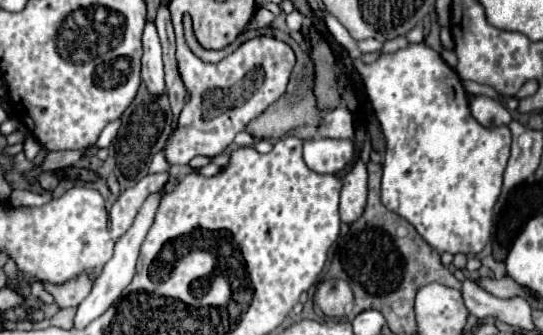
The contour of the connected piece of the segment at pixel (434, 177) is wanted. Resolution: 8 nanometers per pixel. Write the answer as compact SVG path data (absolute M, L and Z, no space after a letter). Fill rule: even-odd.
M409 44L405 50L383 54L379 60L365 64L353 62L363 80L369 104L385 136L385 160L381 180L381 202L387 210L403 216L415 226L425 242L435 250L477 254L491 236L493 206L499 198L503 172L509 160L509 128L483 128L469 112L467 92L457 74L441 60L439 52L429 46Z

